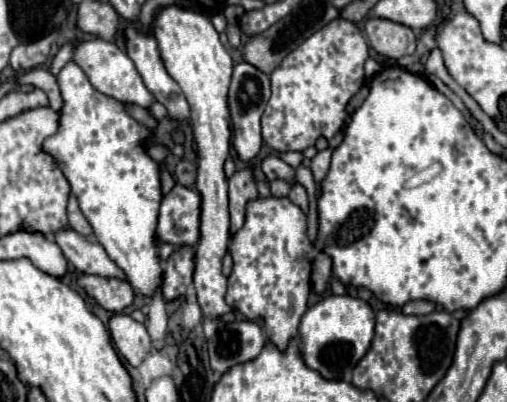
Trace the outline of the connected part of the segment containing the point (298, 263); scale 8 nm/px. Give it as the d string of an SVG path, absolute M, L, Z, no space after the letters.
M257 197L247 203L245 225L233 235L229 253L233 257L233 273L229 275L227 287L227 305L241 311L247 309L247 315L261 315L265 319L267 339L273 341L279 349L285 349L291 337L295 337L299 321L307 311L307 299L311 291L311 263L305 253L311 251L307 237L307 217L303 211L291 203L287 197Z

